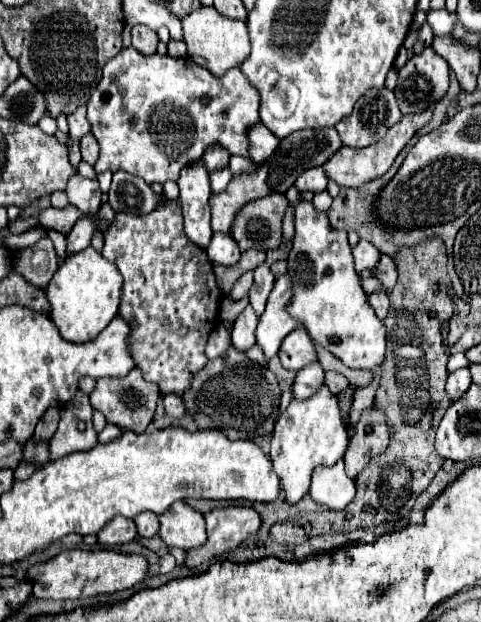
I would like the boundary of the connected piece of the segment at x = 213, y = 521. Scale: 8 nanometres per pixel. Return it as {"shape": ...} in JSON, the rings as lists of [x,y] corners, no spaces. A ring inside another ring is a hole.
{"shape":[[[230,506],[204,514],[208,540],[200,548],[186,552],[184,566],[194,568],[214,556],[238,548],[238,544],[260,528],[260,516],[250,506]]]}

